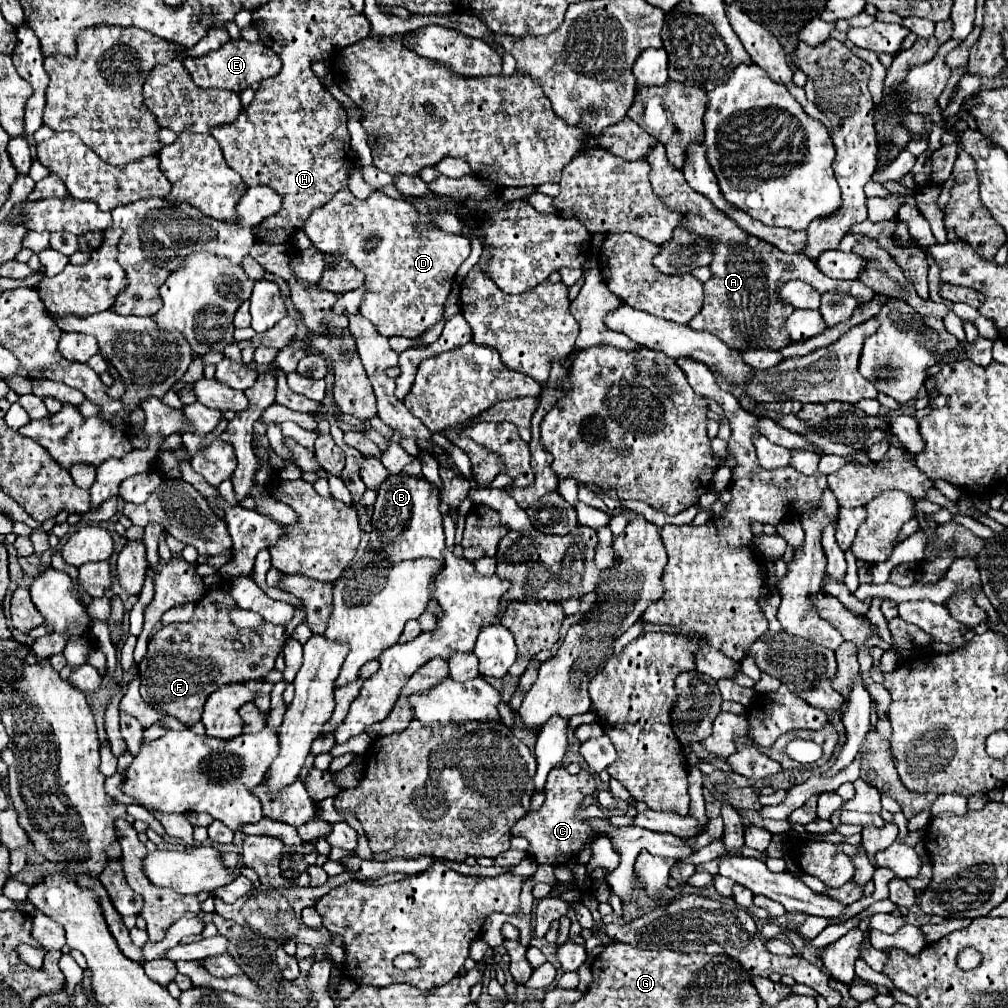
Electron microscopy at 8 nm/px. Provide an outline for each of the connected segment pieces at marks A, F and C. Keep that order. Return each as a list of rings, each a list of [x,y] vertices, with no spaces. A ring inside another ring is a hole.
[[[657,143],[653,151],[647,155],[647,163],[651,167],[649,181],[653,187],[653,193],[669,207],[681,211],[689,231],[693,231],[699,237],[709,239],[713,243],[713,261],[709,265],[711,279],[703,283],[705,291],[705,303],[703,309],[689,321],[693,329],[709,331],[711,335],[717,335],[727,347],[731,349],[781,349],[789,345],[789,333],[785,331],[785,319],[795,311],[781,299],[781,311],[771,311],[771,303],[755,303],[755,297],[759,299],[773,299],[775,289],[781,289],[781,283],[787,283],[789,279],[799,279],[799,273],[805,273],[803,267],[803,255],[789,255],[779,251],[777,247],[745,233],[733,219],[717,211],[705,199],[705,195],[693,191],[683,177],[683,171],[673,167],[667,161],[665,147]]]
[[[225,579],[207,589],[205,597],[197,603],[191,621],[165,625],[149,639],[147,655],[139,663],[141,697],[147,703],[187,725],[193,725],[201,719],[205,699],[217,691],[217,687],[223,683],[263,681],[267,673],[275,669],[285,627],[263,623],[257,631],[239,629],[229,617],[229,609],[235,607],[237,603],[229,595]]]
[[[563,765],[553,767],[553,771],[549,773],[549,779],[545,783],[545,803],[529,813],[525,819],[517,821],[515,827],[511,829],[511,833],[515,837],[525,837],[529,841],[529,851],[527,855],[537,863],[549,863],[553,867],[557,865],[565,865],[569,861],[573,861],[573,855],[577,855],[577,847],[581,847],[581,843],[585,843],[585,835],[589,835],[589,827],[585,827],[585,819],[597,817],[597,819],[613,819],[613,815],[609,811],[603,811],[599,807],[589,807],[589,809],[577,809],[577,805],[581,803],[581,799],[589,793],[595,793],[595,779],[591,773],[581,771],[579,775],[569,775],[567,769]]]

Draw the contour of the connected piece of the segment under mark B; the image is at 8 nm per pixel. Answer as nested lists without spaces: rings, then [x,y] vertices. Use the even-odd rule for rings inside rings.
[[[409,473],[389,475],[389,479],[385,479],[377,491],[371,525],[373,529],[369,549],[385,553],[391,563],[417,557],[441,559],[441,553],[445,549],[445,535],[443,517],[439,513],[439,489],[423,477]]]

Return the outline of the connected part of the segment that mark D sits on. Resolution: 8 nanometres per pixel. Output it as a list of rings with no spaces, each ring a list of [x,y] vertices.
[[[343,189],[327,205],[313,211],[303,227],[303,231],[309,235],[309,239],[321,253],[343,255],[359,271],[365,273],[367,277],[365,285],[369,289],[365,293],[359,311],[385,337],[399,335],[413,339],[419,337],[431,325],[435,325],[443,317],[443,303],[453,287],[455,271],[471,253],[471,243],[467,237],[445,233],[441,229],[431,229],[419,235],[415,231],[415,225],[417,225],[417,211],[413,203],[403,199],[393,199],[383,193],[373,193],[367,201],[359,201],[353,197],[349,189]]]

